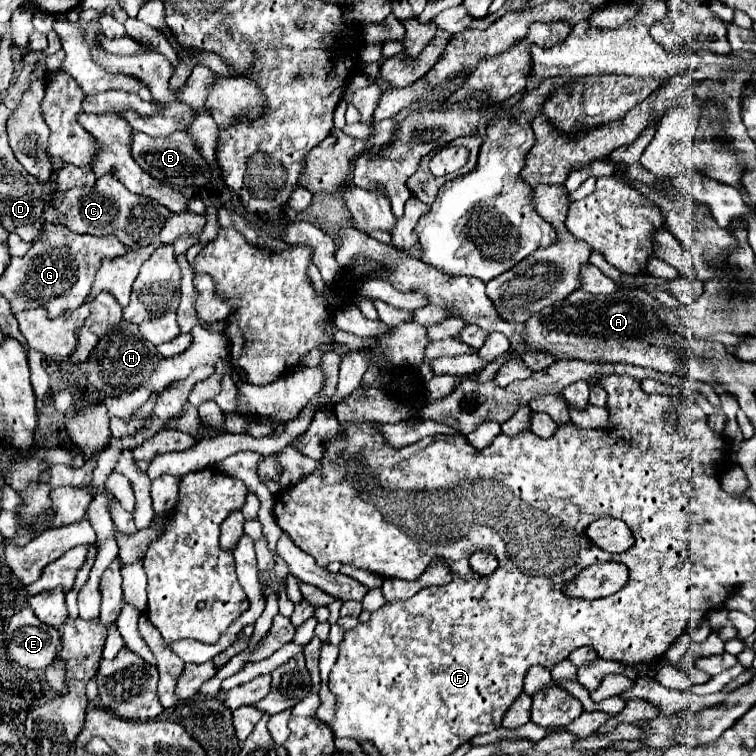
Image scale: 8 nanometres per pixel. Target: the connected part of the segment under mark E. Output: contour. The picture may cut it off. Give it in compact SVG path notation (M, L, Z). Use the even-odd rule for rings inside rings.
M31 608L13 614L7 634L11 640L7 644L7 654L23 668L49 668L63 648L59 628L49 628L49 624L39 622Z

